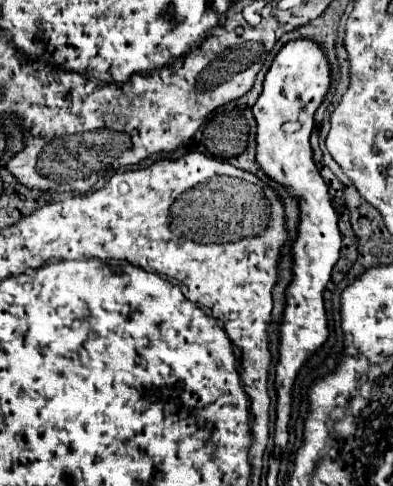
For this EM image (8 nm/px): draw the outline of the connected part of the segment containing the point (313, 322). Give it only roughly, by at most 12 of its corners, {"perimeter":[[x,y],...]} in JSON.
{"perimeter":[[310,39],[274,57],[256,161],[298,201],[280,319],[274,444],[292,385],[328,339],[322,293],[342,235],[312,161],[330,65]]}

